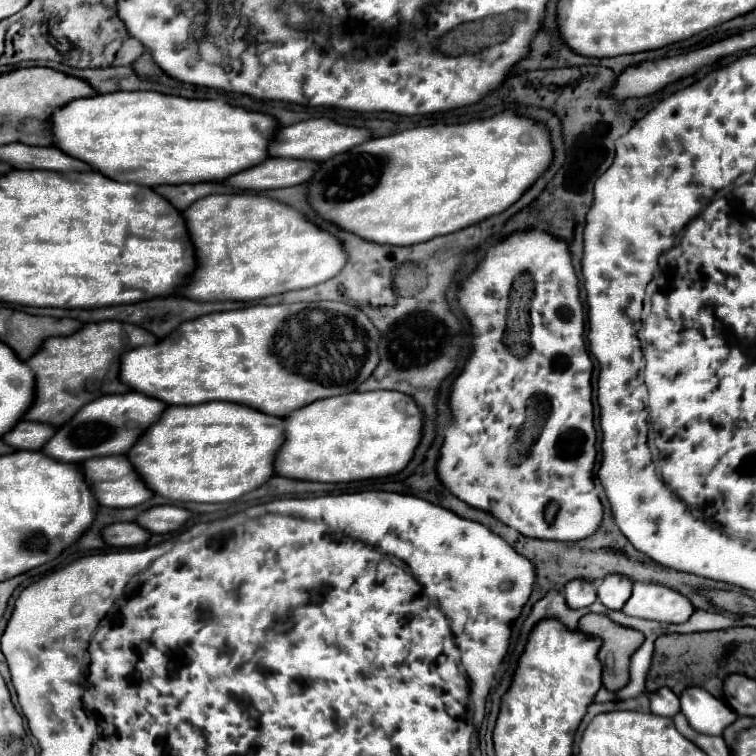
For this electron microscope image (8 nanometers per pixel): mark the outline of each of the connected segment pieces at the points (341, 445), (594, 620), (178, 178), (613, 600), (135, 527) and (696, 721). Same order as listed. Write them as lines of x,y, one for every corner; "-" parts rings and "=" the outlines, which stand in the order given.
351,392
339,398
313,402
311,406
303,406
285,416
285,440
275,454
275,474
311,482
355,482
395,474
413,458
413,450
421,438
421,418
415,400
401,392
=
585,614
577,626
579,632
599,636
603,662
603,686
609,692
617,692
629,682
629,658
641,646
643,634
631,628
623,628
611,622
603,614
=
115,92
81,98
69,102
63,110
55,110
55,114
51,114
51,134
55,134
55,148
95,166
95,170
103,172
107,178
157,188
163,184
175,186
225,180
265,162
269,158
267,146
273,134
277,134
277,122
271,116
235,108
221,100
187,100
159,92
=
611,574
597,584
597,598
609,610
621,610
631,596
631,580
619,574
=
117,522
117,524
109,524
107,528
101,530
101,538
105,544
115,546
115,548
131,548
131,546
139,546
143,544
151,534
147,530
143,530
139,524
135,522
=
687,688
681,694
681,712
693,730
707,736
723,736
725,728
737,720
737,714
719,698
703,688

